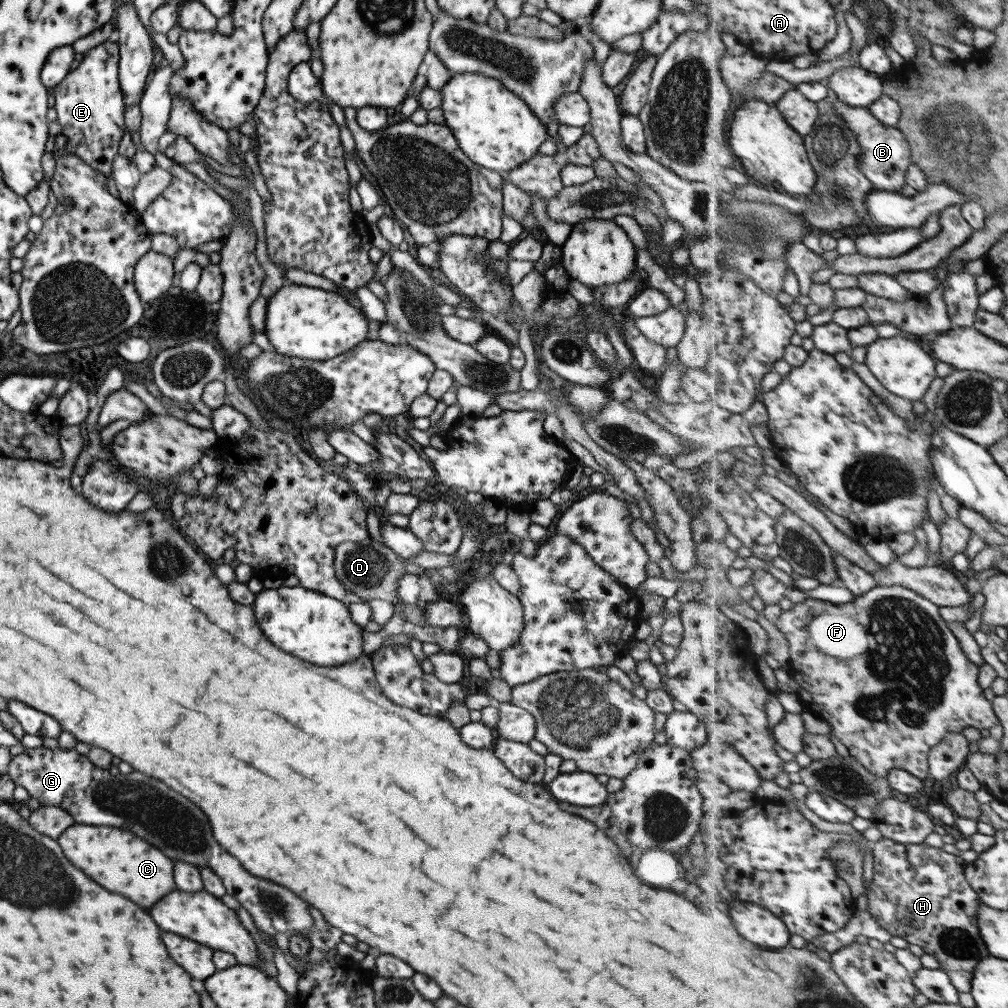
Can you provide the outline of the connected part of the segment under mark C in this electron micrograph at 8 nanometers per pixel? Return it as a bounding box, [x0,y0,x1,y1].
[58,823,176,908]

